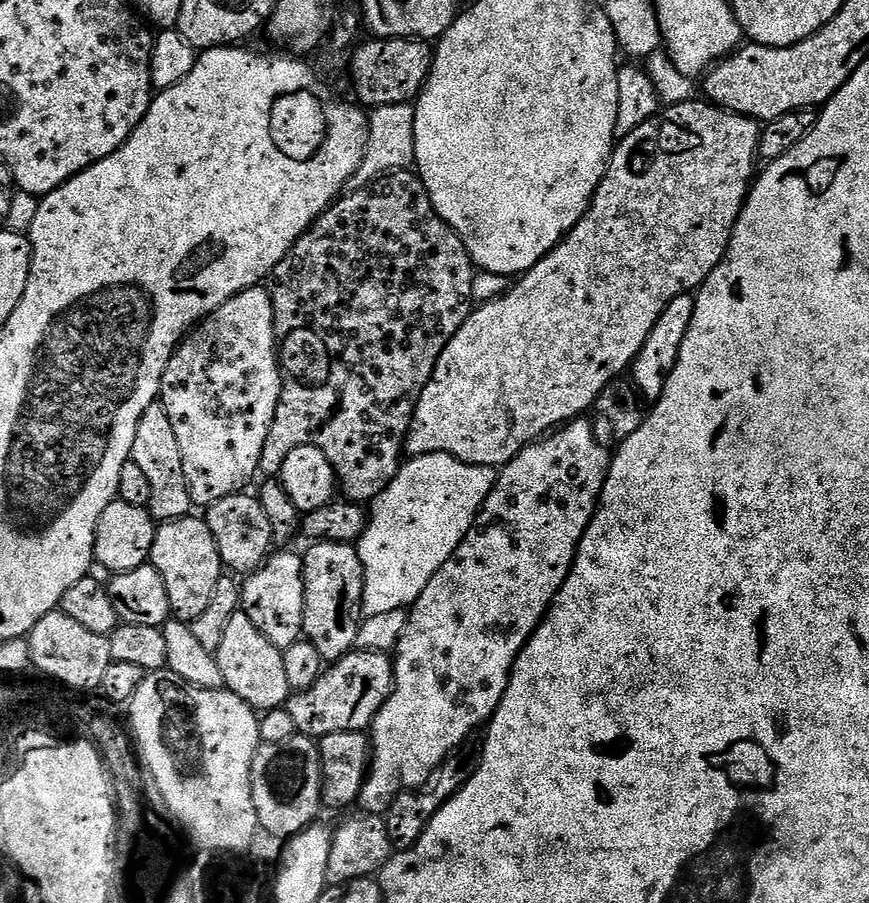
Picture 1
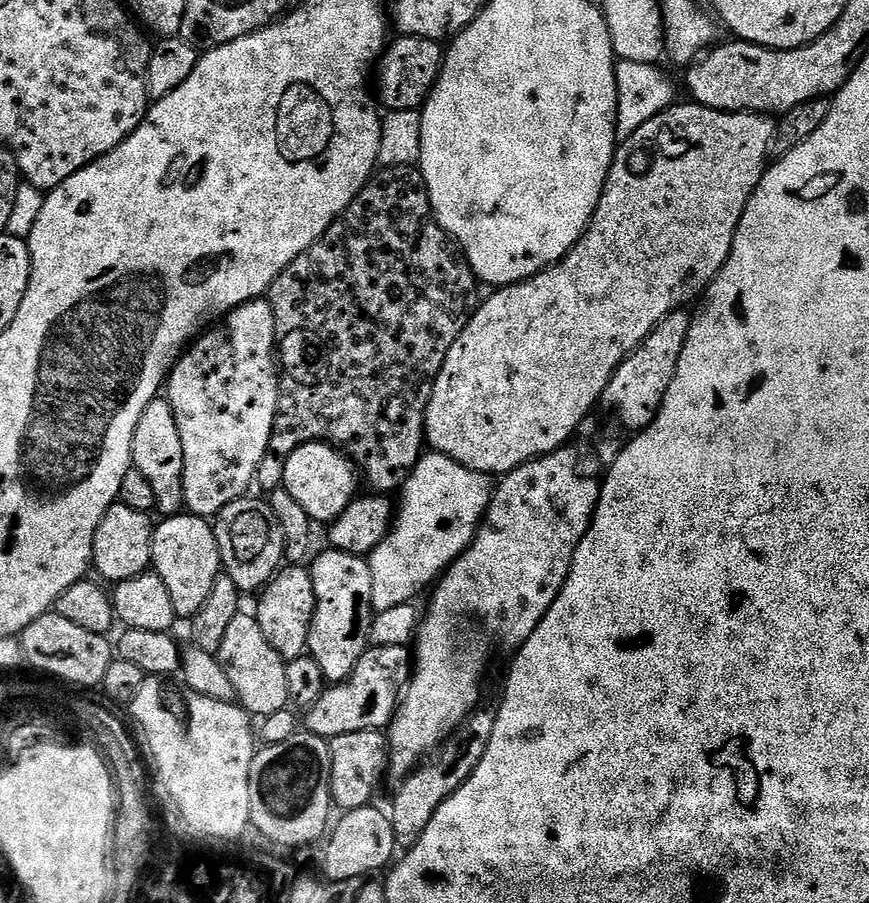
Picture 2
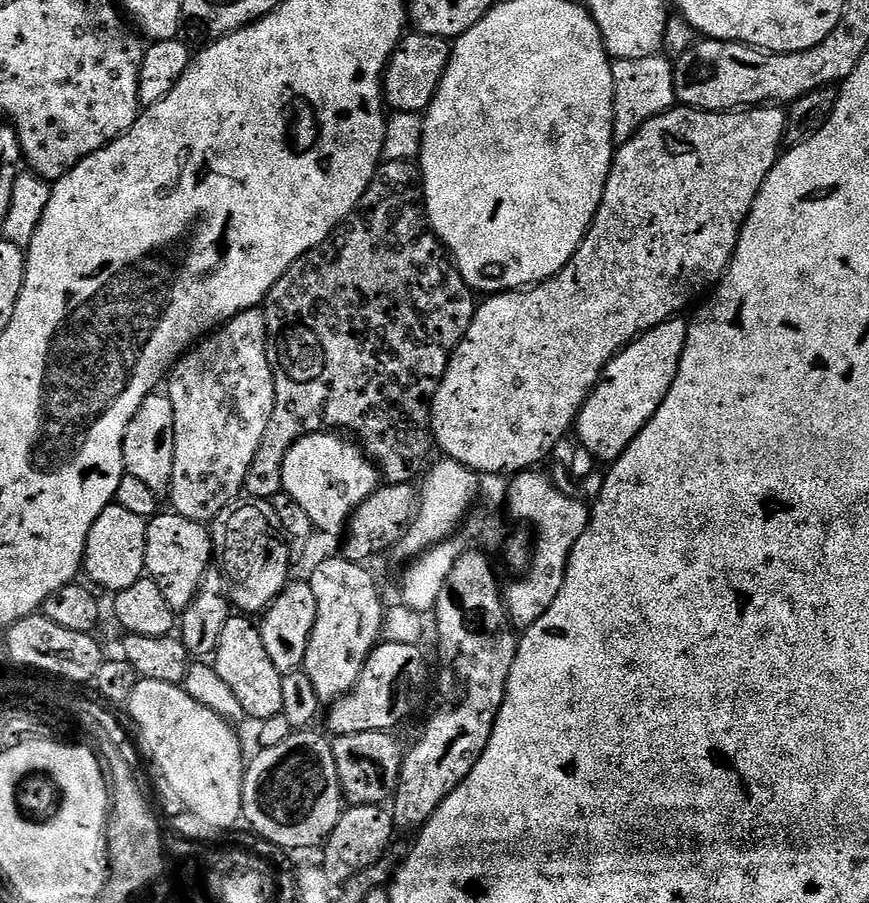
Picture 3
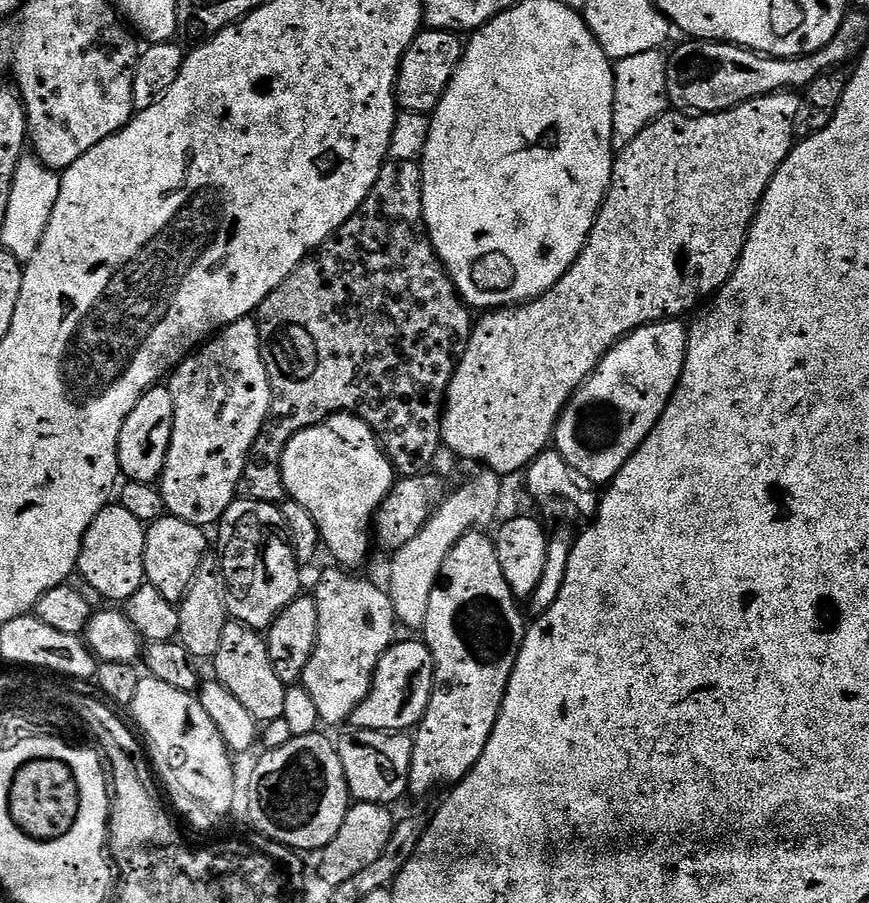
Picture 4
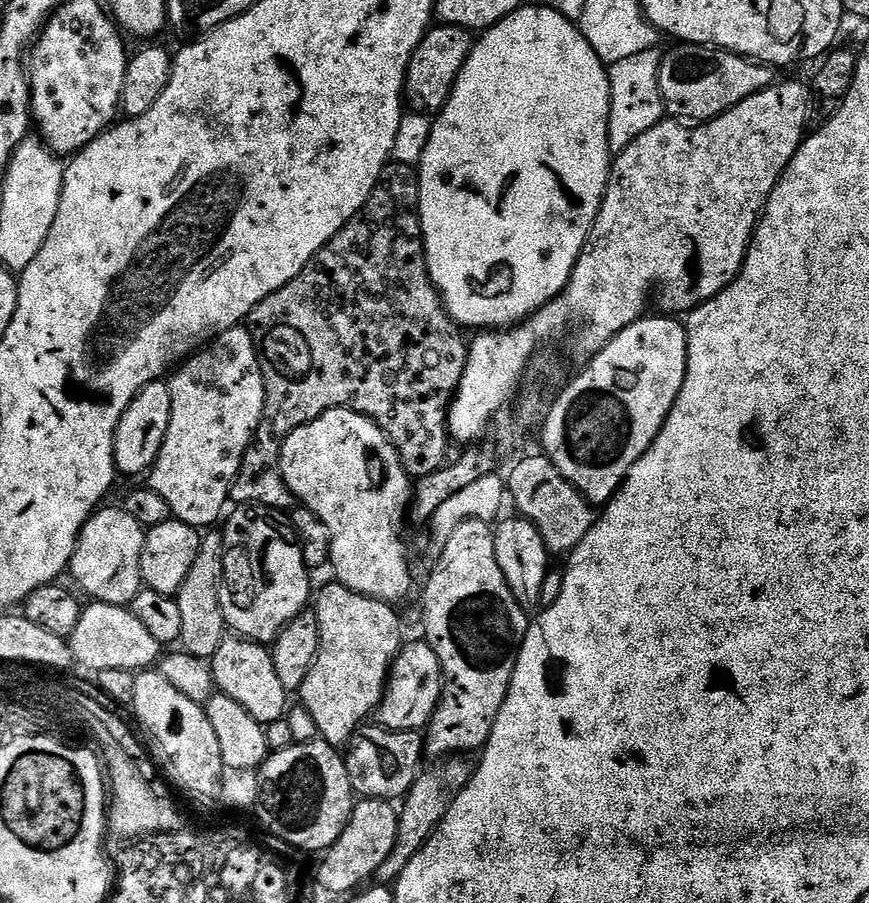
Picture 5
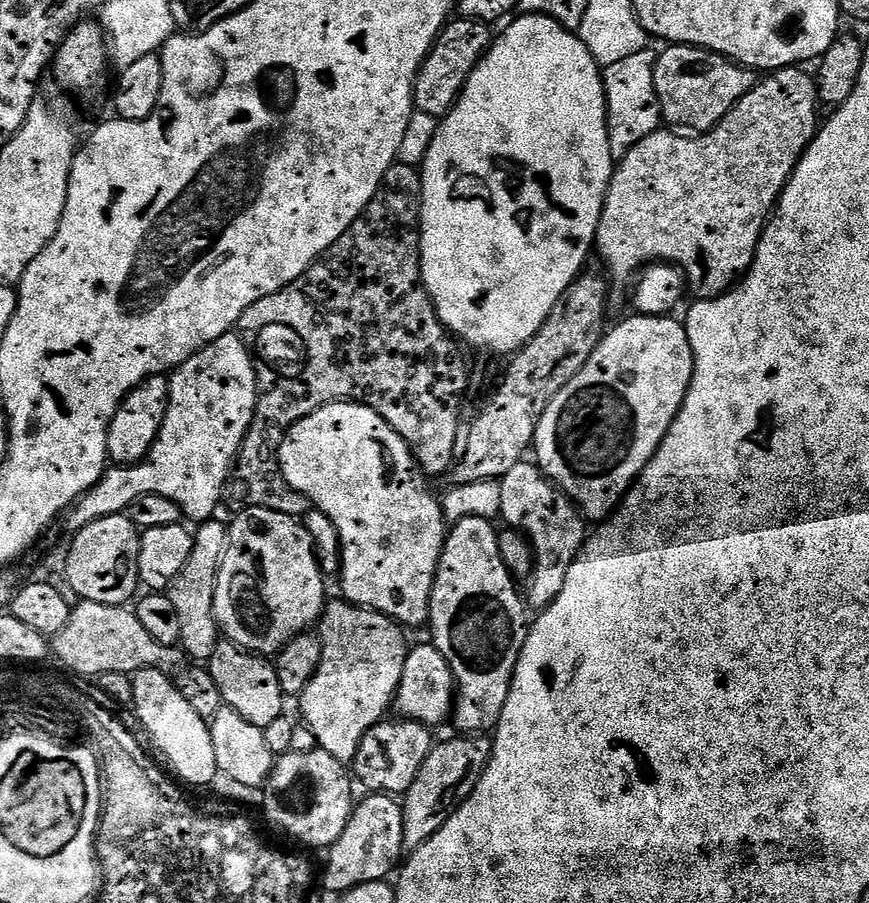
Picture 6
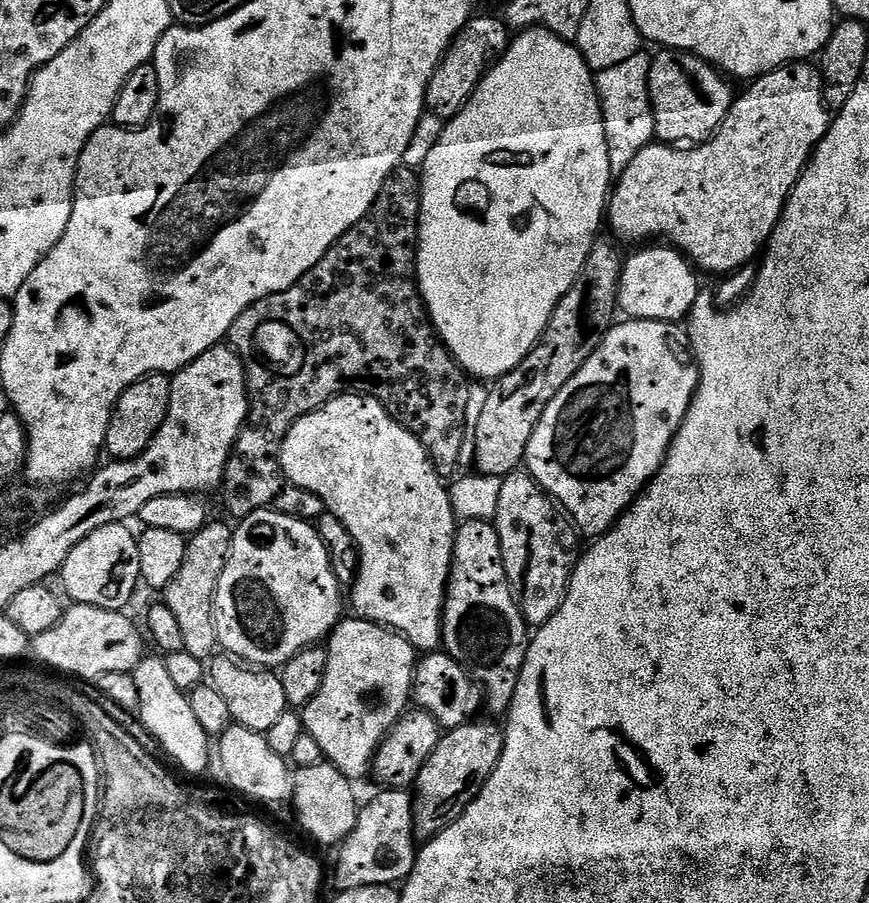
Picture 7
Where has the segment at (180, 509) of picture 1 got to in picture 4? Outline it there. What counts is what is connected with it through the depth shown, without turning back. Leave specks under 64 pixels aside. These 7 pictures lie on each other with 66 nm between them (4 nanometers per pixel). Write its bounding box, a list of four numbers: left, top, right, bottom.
[118,386,174,485]

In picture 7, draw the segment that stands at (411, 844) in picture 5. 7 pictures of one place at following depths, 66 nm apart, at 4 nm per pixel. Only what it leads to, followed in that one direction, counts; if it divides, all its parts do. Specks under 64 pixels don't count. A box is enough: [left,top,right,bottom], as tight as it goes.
[412,722,504,841]

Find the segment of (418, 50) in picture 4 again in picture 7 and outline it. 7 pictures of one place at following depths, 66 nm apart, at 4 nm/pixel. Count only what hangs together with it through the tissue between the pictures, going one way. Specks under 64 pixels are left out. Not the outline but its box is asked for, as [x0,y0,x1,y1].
[424,15,510,122]

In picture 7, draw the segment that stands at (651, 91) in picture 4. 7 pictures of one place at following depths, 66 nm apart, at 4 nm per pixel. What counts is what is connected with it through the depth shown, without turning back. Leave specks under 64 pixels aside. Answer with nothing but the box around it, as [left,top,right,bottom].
[595,52,656,178]

